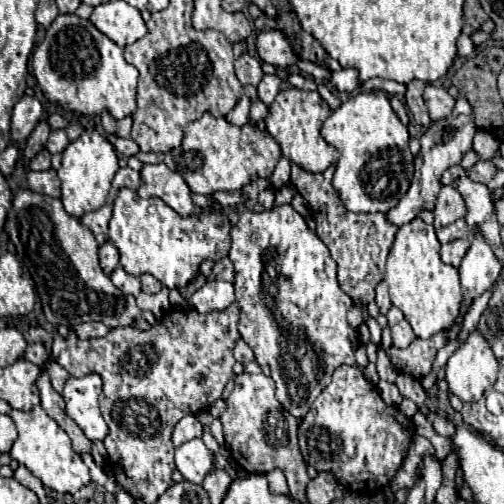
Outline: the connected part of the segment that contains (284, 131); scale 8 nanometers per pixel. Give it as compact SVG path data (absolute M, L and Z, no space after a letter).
M288 88L282 90L276 100L268 106L268 116L264 118L266 130L274 140L280 144L282 154L290 158L290 162L298 164L300 168L308 172L324 172L330 164L336 164L338 152L334 146L330 146L322 136L320 128L324 120L332 114L328 104L320 98L318 92L306 92L300 88Z

